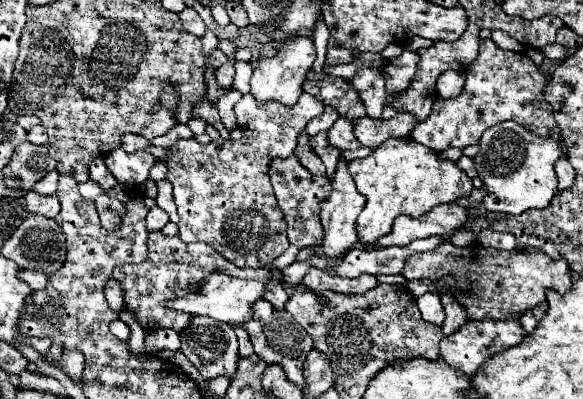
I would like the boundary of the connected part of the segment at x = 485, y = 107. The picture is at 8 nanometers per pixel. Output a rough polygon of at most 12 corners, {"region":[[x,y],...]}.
{"region":[[480,40],[464,92],[436,98],[412,140],[436,152],[514,120],[560,142],[546,76]]}

